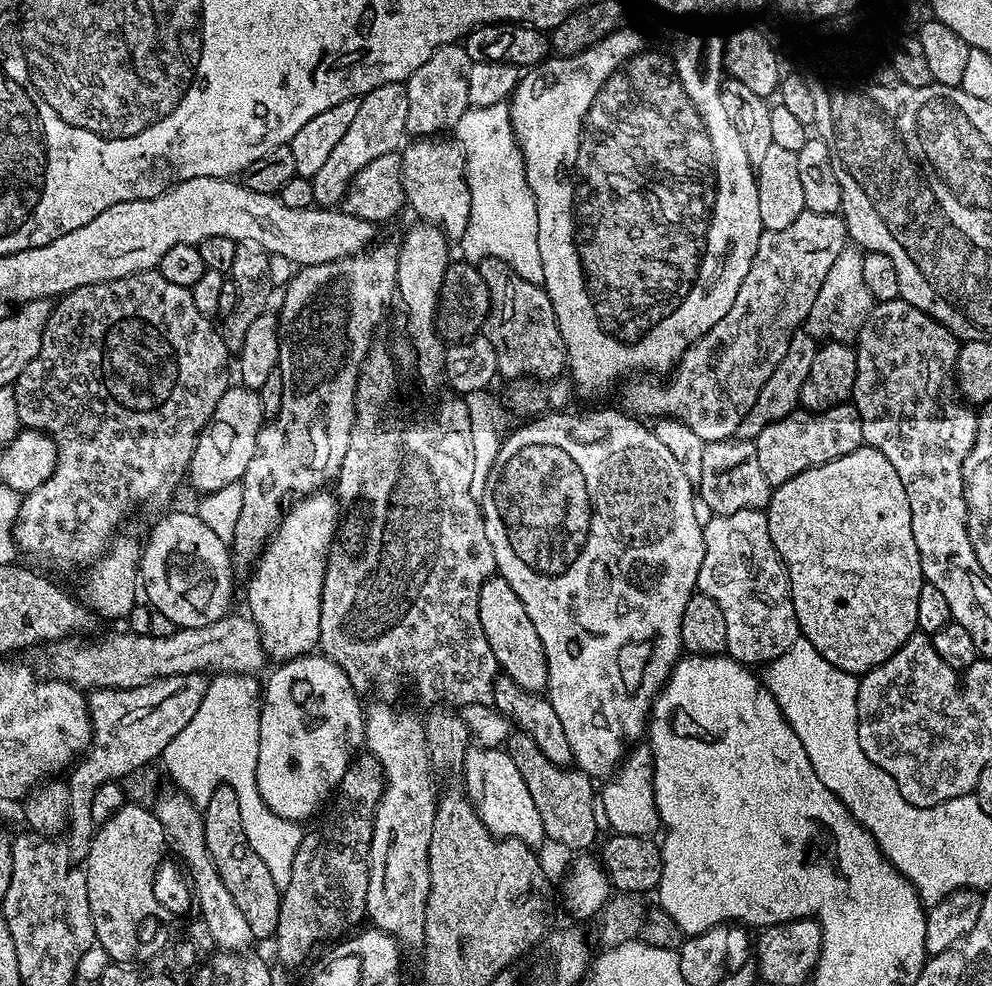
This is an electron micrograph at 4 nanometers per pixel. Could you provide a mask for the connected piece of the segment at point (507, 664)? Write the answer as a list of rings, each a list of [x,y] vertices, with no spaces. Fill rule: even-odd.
[[[493,574],[482,582],[482,590],[478,590],[478,614],[482,634],[486,634],[490,650],[494,650],[499,671],[514,678],[522,690],[543,693],[548,687],[546,650],[542,646],[542,638],[538,638],[538,630],[534,630],[534,622],[530,622],[530,614],[526,614],[526,606],[522,606],[522,598],[514,594],[506,578]]]

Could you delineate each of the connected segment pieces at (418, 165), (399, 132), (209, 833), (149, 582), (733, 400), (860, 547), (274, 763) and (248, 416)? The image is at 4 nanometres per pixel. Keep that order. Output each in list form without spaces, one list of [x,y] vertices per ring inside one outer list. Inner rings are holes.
[[[448,136],[417,137],[401,151],[403,162],[403,190],[407,205],[425,223],[443,229],[450,240],[459,240],[465,232],[470,214],[470,192],[465,182],[464,151]]]
[[[403,83],[378,86],[359,97],[359,101],[358,115],[354,118],[350,130],[346,130],[346,134],[338,141],[338,146],[334,146],[330,158],[326,158],[325,164],[318,169],[318,174],[310,178],[314,186],[314,198],[319,207],[332,208],[339,205],[354,174],[358,174],[362,166],[374,162],[374,158],[382,158],[382,154],[397,151],[402,144],[400,139],[405,139],[408,99]]]
[[[217,783],[216,788],[207,796],[202,804],[204,813],[204,829],[206,830],[206,850],[210,850],[210,858],[214,866],[218,866],[218,874],[222,874],[222,882],[226,882],[226,890],[234,898],[238,910],[242,910],[246,922],[250,925],[250,934],[257,941],[275,937],[278,926],[278,910],[282,890],[270,875],[266,862],[254,854],[254,846],[246,838],[246,830],[242,830],[242,810],[238,810],[238,794],[228,784]]]
[[[195,511],[168,512],[152,528],[152,533],[142,544],[140,553],[140,574],[142,592],[148,595],[147,603],[155,611],[166,614],[170,622],[174,622],[177,628],[197,628],[198,626],[210,626],[218,622],[223,616],[229,615],[232,604],[232,553],[229,545],[202,518],[198,518]]]
[[[805,210],[801,216],[794,218],[794,222],[790,222],[790,226],[786,226],[786,230],[763,232],[758,250],[754,250],[754,262],[750,262],[746,278],[742,278],[738,298],[734,298],[734,306],[726,310],[726,318],[722,318],[722,322],[715,324],[684,351],[680,363],[671,373],[673,376],[669,384],[655,384],[652,381],[655,379],[640,378],[644,380],[626,385],[623,411],[637,418],[669,416],[678,422],[686,422],[698,438],[709,444],[735,437],[742,418],[746,418],[754,402],[758,402],[758,394],[762,386],[766,386],[766,378],[770,378],[770,374],[778,370],[778,362],[786,358],[790,338],[801,331],[814,306],[814,298],[818,298],[818,290],[822,290],[822,282],[830,266],[834,266],[838,254],[842,254],[848,243],[848,228],[840,214],[814,214]]]
[[[862,447],[838,458],[834,462],[826,462],[817,468],[806,470],[790,482],[782,482],[772,489],[772,497],[766,509],[768,525],[770,526],[770,538],[780,555],[780,561],[788,570],[788,585],[792,591],[794,602],[794,614],[800,627],[800,636],[826,658],[838,670],[863,674],[876,668],[886,658],[893,656],[914,633],[918,631],[918,590],[926,583],[922,574],[922,562],[918,558],[918,545],[914,543],[914,530],[910,526],[910,498],[906,498],[906,490],[902,487],[902,478],[898,478],[898,470],[886,462],[886,457],[878,450],[870,447]]]
[[[322,654],[299,656],[285,660],[272,672],[268,684],[262,688],[260,706],[260,737],[258,738],[258,766],[256,785],[262,802],[274,810],[280,818],[305,822],[320,807],[329,803],[330,797],[339,788],[346,770],[364,744],[365,705],[354,690],[350,678],[333,660]]]
[[[229,386],[217,408],[208,420],[208,424],[196,438],[192,461],[189,462],[187,479],[197,488],[197,493],[207,494],[222,490],[222,486],[243,481],[246,466],[254,458],[256,439],[266,421],[262,414],[262,402],[253,389],[243,386]]]

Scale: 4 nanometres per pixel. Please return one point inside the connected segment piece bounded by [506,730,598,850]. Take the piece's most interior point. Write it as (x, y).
(564, 797)

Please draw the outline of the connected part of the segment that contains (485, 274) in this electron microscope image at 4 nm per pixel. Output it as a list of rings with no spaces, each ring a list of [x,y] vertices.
[[[486,258],[478,265],[482,278],[490,290],[490,310],[488,320],[484,323],[482,332],[488,337],[490,346],[494,346],[494,354],[498,358],[498,373],[505,376],[505,381],[522,380],[531,378],[541,382],[551,382],[565,371],[568,355],[562,342],[562,334],[558,330],[558,322],[554,314],[554,306],[550,302],[547,292],[543,287],[534,282],[526,282],[506,262],[498,258]]]

